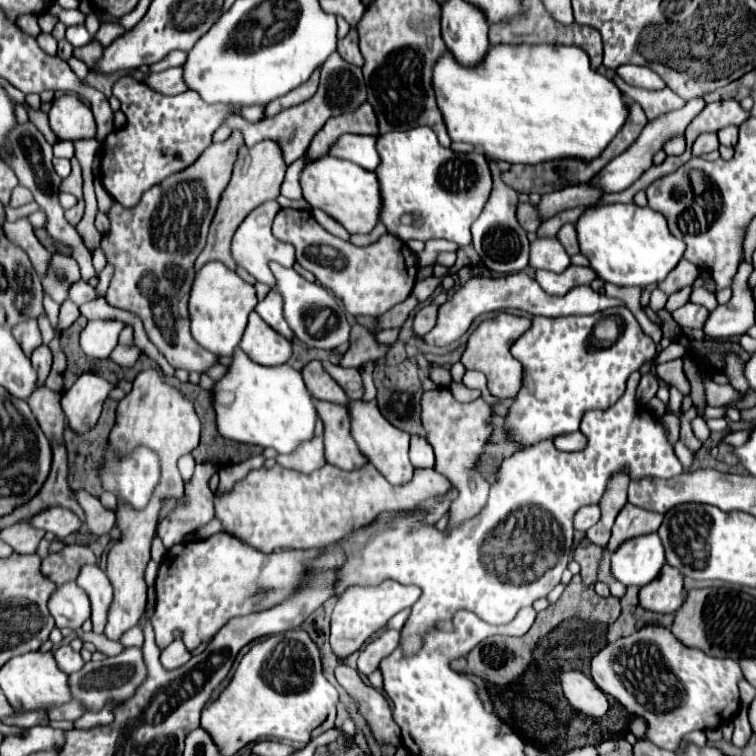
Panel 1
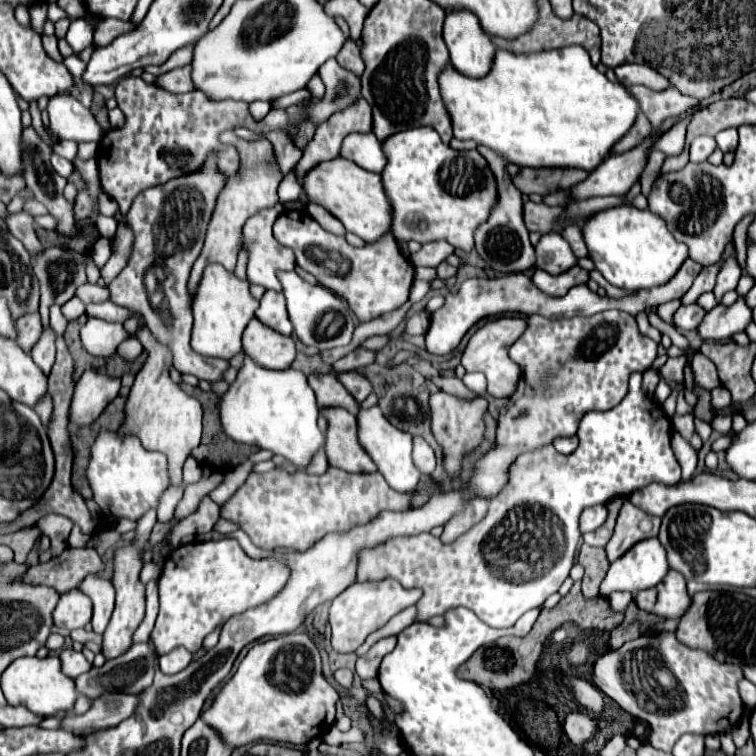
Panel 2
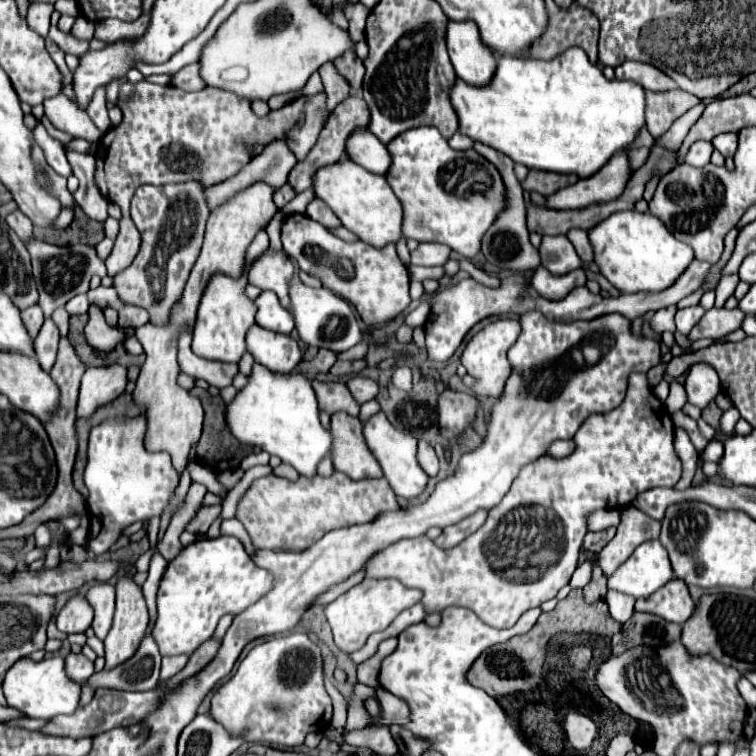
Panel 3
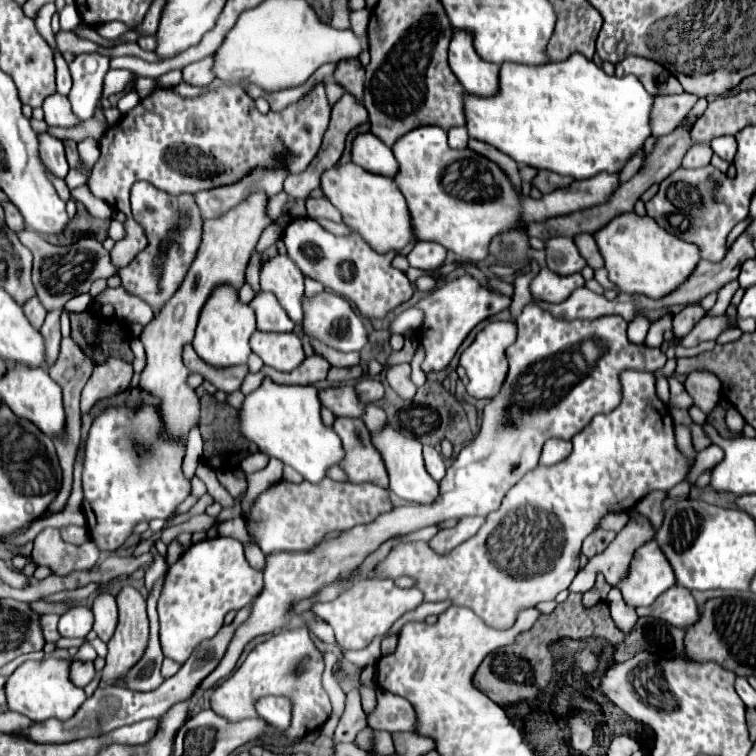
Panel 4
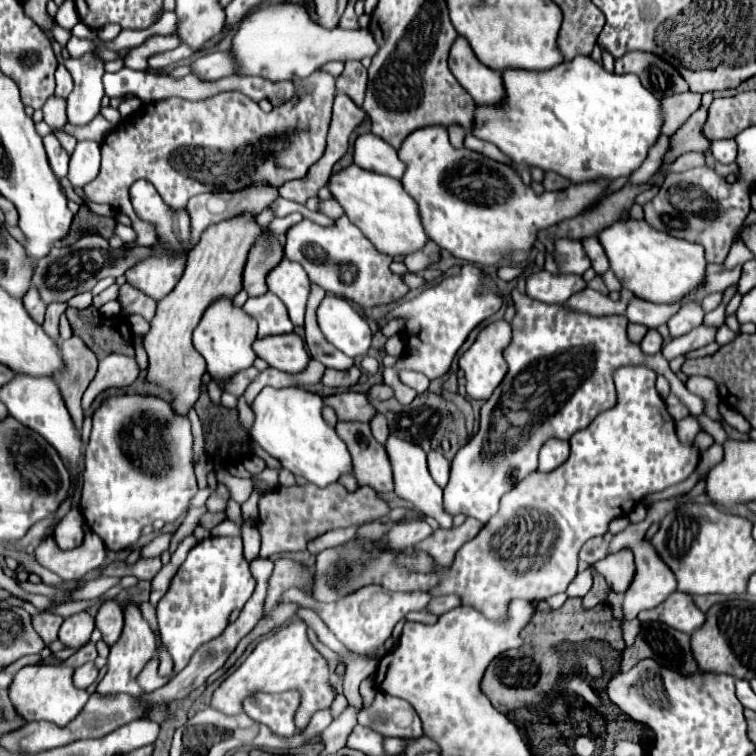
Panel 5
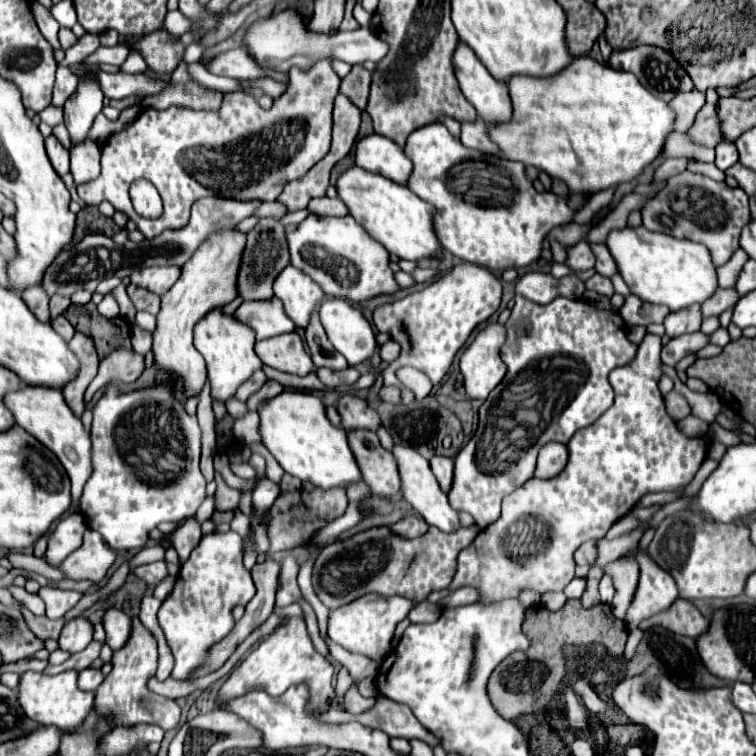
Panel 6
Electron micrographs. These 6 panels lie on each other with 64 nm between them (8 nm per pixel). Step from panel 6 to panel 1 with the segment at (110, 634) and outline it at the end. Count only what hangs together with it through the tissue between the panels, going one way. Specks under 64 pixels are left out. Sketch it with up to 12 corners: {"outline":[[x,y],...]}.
{"outline":[[96,564],[80,568],[76,584],[92,602],[94,632],[106,626],[112,584]]}

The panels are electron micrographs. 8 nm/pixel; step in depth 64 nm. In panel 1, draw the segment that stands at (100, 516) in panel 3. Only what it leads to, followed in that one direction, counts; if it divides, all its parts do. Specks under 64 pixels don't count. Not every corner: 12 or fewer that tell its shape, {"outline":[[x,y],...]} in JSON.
{"outline":[[136,448],[112,450],[100,470],[102,486],[144,508],[158,484],[158,456]]}

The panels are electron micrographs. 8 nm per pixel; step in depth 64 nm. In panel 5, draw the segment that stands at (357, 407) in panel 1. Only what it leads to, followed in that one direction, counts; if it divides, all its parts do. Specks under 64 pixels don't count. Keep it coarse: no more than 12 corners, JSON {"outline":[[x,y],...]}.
{"outline":[[388,434],[394,492],[442,528],[442,488],[432,480],[426,452]]}

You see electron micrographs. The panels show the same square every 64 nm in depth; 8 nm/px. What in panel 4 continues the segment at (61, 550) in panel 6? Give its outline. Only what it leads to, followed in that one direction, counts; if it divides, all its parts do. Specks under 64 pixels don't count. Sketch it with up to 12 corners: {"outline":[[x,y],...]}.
{"outline":[[62,528],[62,540],[70,544],[84,544],[88,528]]}

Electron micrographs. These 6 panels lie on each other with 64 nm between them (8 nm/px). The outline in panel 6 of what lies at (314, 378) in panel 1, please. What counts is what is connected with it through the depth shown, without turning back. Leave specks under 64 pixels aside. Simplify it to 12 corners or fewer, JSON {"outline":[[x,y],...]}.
{"outline":[[342,396],[342,426],[376,430],[378,412],[358,396]]}

